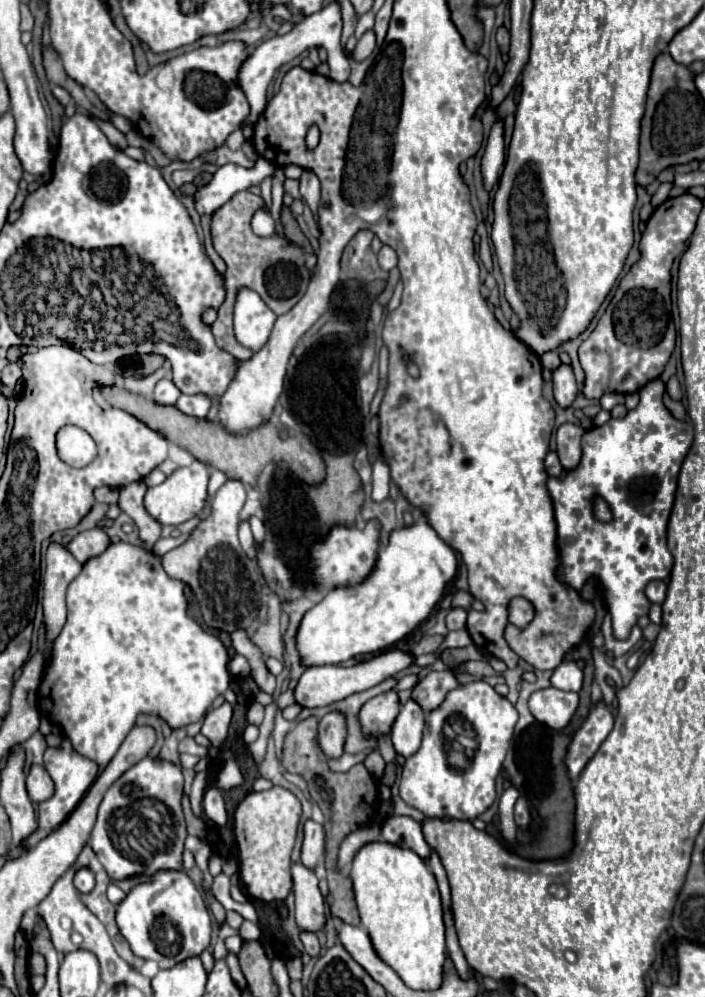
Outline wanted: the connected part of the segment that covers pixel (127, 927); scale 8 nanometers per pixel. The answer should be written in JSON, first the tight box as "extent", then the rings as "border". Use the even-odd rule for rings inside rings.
{"extent":[116,871,212,969],"border":[[[156,871],[150,881],[134,885],[116,905],[116,925],[122,937],[128,941],[132,953],[142,959],[156,961],[160,969],[170,969],[186,957],[200,955],[208,947],[212,931],[202,893],[186,871]],[[160,925],[164,925],[164,929],[170,925],[174,937],[152,939],[152,927],[156,935],[162,929]]]}

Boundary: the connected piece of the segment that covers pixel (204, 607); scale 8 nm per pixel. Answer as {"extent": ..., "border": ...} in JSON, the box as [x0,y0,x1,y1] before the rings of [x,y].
{"extent":[162,479,262,633],"border":[[[228,479],[210,501],[210,515],[192,529],[190,537],[180,547],[162,557],[162,567],[166,573],[192,589],[204,623],[210,629],[226,633],[256,625],[262,605],[262,583],[256,563],[240,547],[236,533],[244,501],[246,485],[238,479]]]}

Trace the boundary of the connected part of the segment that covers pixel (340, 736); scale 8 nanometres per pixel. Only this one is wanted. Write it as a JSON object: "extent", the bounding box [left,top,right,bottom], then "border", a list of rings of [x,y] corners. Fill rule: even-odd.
{"extent":[318,713,346,759],"border":[[[328,713],[318,725],[318,745],[328,759],[342,757],[342,747],[346,739],[346,725],[340,713]]]}

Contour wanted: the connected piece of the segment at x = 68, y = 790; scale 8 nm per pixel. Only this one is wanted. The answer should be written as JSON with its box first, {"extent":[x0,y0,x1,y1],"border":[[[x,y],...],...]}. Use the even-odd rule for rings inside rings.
{"extent":[24,725,98,847],"border":[[[54,725],[52,731],[60,737],[62,743],[60,743],[60,747],[48,747],[48,749],[46,749],[46,753],[44,753],[44,767],[46,767],[46,771],[50,773],[56,791],[54,791],[54,795],[52,795],[48,801],[42,801],[42,803],[40,803],[40,807],[38,807],[38,831],[32,833],[32,835],[24,841],[24,845],[28,845],[28,847],[34,847],[34,845],[36,845],[40,839],[44,839],[52,829],[56,829],[62,821],[66,821],[66,817],[76,809],[76,805],[80,803],[80,799],[84,797],[84,793],[90,789],[90,785],[94,783],[94,779],[96,779],[96,775],[98,775],[98,765],[96,765],[94,761],[82,757],[80,753],[76,753],[74,747],[72,747],[72,743],[64,737],[64,733],[62,733],[62,729],[60,729],[58,725]]]}

